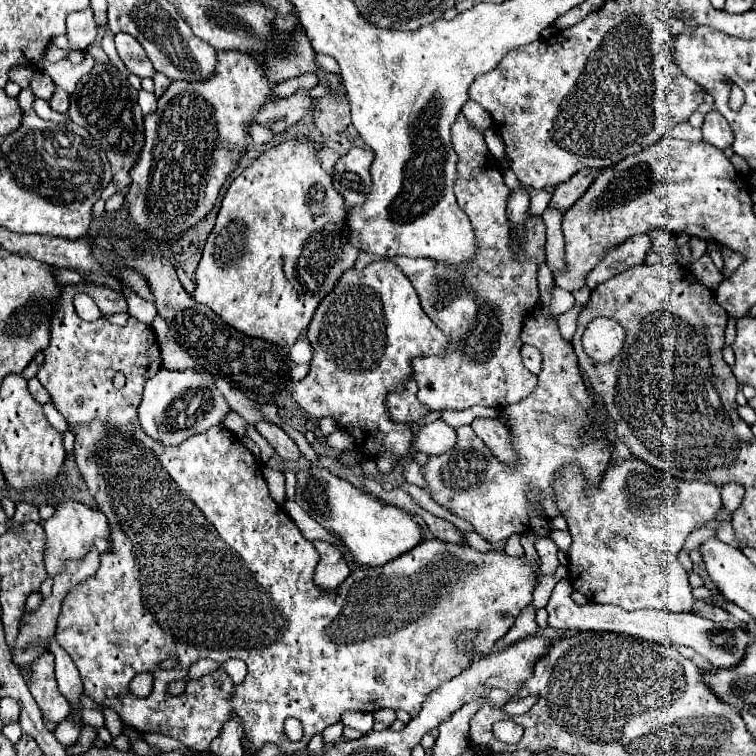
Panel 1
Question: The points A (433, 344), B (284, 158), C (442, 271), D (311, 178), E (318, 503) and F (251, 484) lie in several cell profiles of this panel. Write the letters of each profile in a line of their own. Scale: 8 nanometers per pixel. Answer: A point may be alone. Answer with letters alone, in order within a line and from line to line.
A
B D
C
E
F

